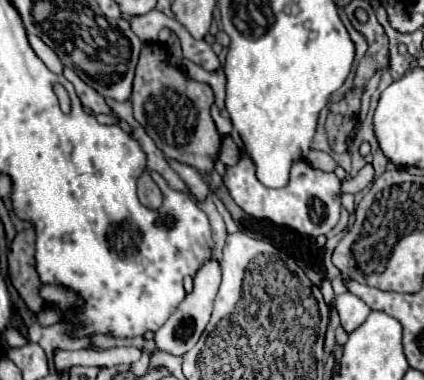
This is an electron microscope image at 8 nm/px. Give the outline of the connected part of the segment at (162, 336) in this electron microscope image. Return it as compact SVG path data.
M211 258L209 262L205 262L201 266L201 270L197 270L197 274L195 274L193 280L195 280L193 292L189 292L183 298L183 302L177 306L177 310L169 316L169 320L153 336L155 346L161 352L169 352L173 356L183 356L183 354L187 354L197 344L197 340L203 334L203 330L207 326L207 320L211 316L213 300L215 300L215 294L219 290L219 284L221 284L221 266L219 266L219 262L215 258Z

